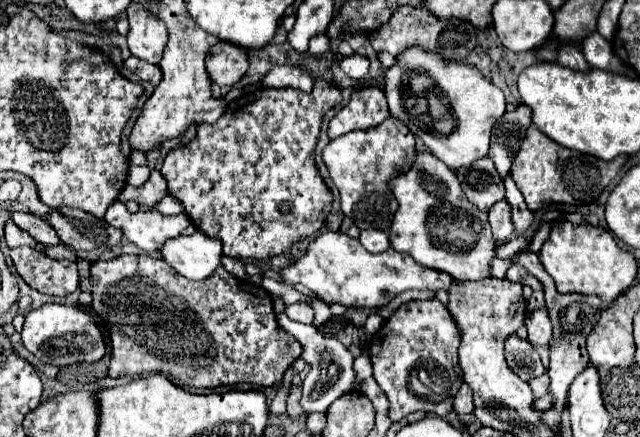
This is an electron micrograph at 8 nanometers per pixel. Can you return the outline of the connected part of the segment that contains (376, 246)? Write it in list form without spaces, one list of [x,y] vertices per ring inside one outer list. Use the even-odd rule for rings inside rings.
[[[365,229],[365,231],[361,231],[359,241],[371,253],[381,253],[381,251],[391,247],[389,235],[385,231],[379,231],[379,229]]]

